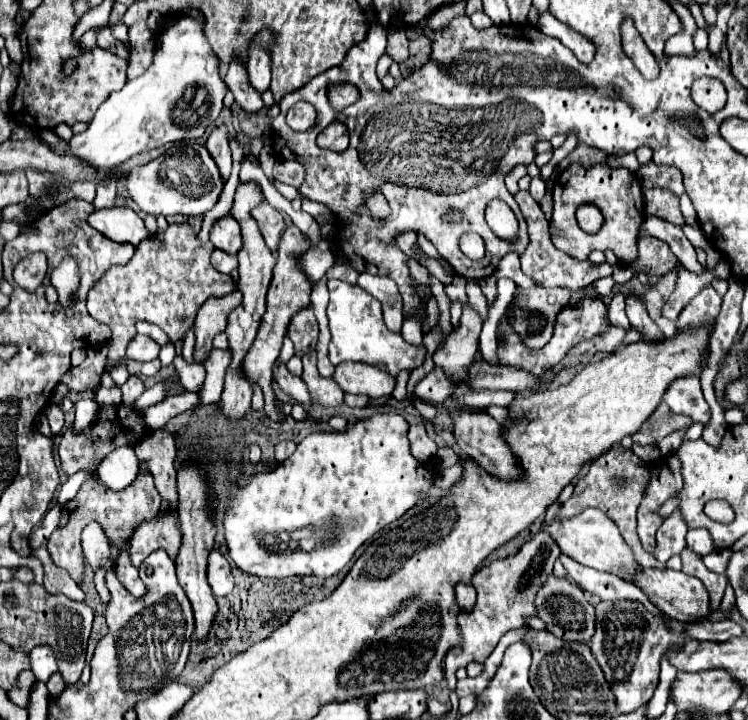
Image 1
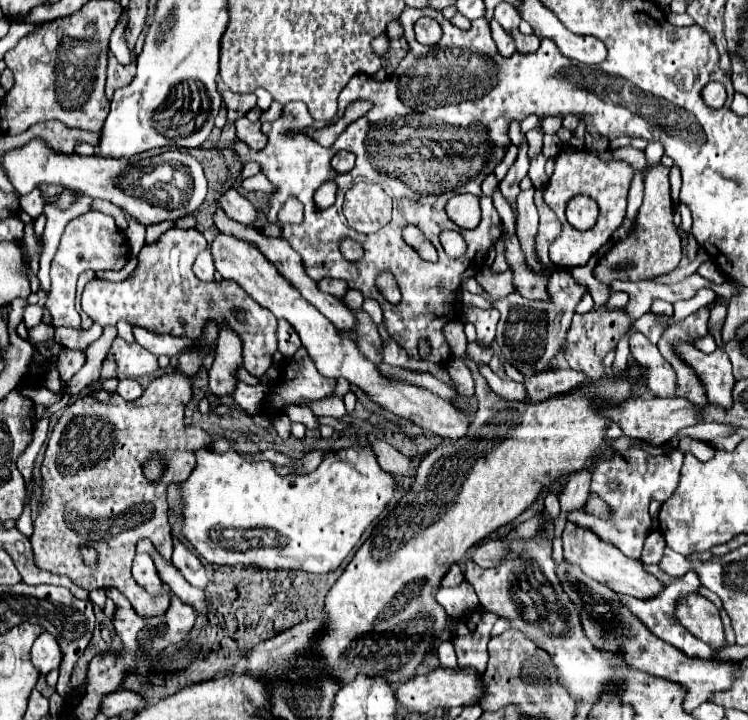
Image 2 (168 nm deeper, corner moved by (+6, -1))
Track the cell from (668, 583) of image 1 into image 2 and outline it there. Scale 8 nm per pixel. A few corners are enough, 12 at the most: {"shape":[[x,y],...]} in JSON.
{"shape":[[699,593],[675,619],[713,649],[725,643],[719,609]]}

